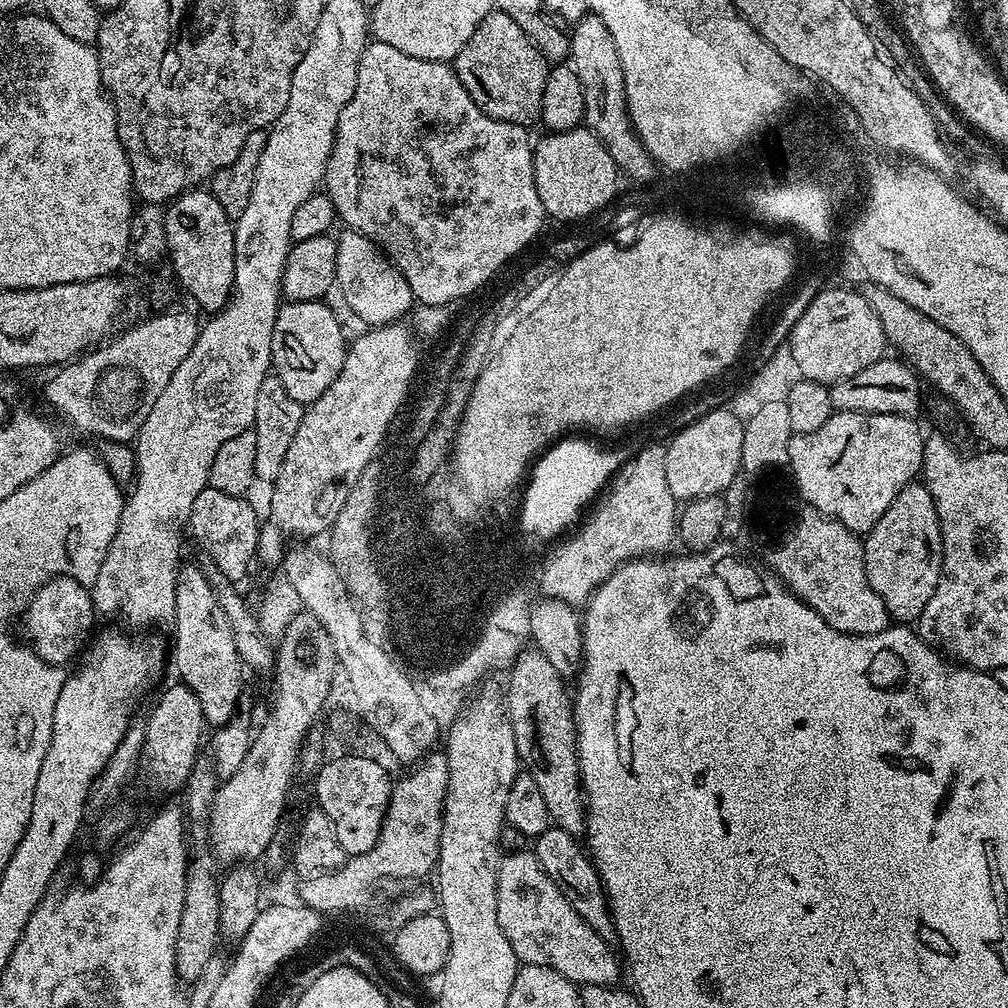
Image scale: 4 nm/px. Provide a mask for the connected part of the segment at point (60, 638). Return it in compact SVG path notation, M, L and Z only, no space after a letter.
M58 576L41 585L35 596L28 601L22 624L24 623L24 632L28 635L27 643L39 659L50 666L68 666L75 658L76 651L78 656L85 647L89 639L88 631L95 620L98 620L98 613L92 605L91 591L71 576Z

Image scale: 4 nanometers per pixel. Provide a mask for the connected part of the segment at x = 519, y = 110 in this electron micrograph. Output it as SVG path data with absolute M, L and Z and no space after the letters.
M494 10L482 18L478 30L470 34L470 42L456 55L454 67L470 98L474 98L476 105L490 118L525 126L540 120L550 64L510 14Z

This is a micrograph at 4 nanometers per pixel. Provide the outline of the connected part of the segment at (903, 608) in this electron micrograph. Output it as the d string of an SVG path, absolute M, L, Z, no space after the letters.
M922 482L905 486L863 542L866 578L874 594L882 598L889 617L904 626L919 621L938 586L944 559L940 523L928 487Z

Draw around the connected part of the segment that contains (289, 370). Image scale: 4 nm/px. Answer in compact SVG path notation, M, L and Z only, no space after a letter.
M297 298L293 304L281 303L272 335L272 368L290 398L305 406L322 398L338 378L345 355L346 339L340 320L324 302Z

